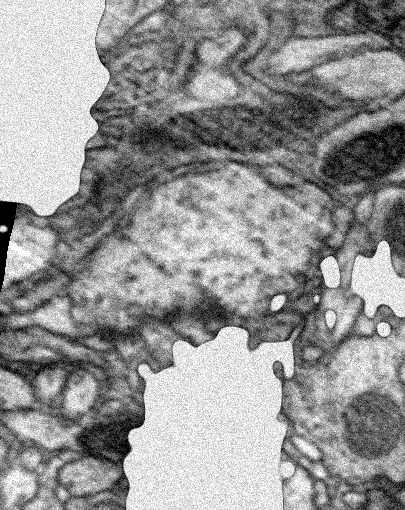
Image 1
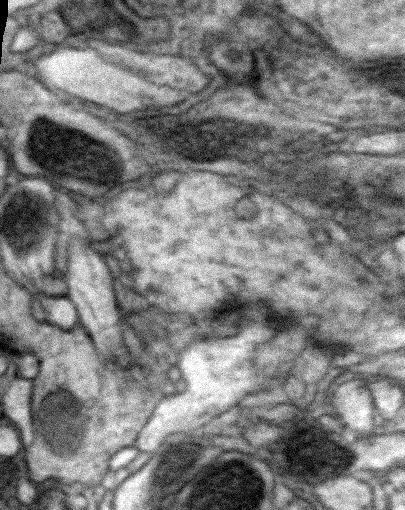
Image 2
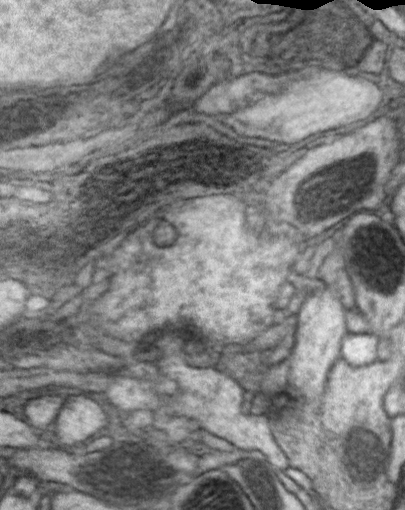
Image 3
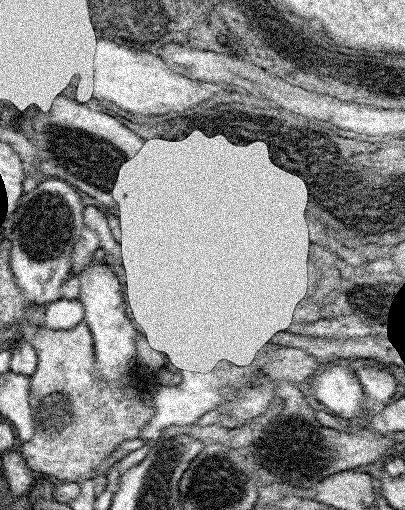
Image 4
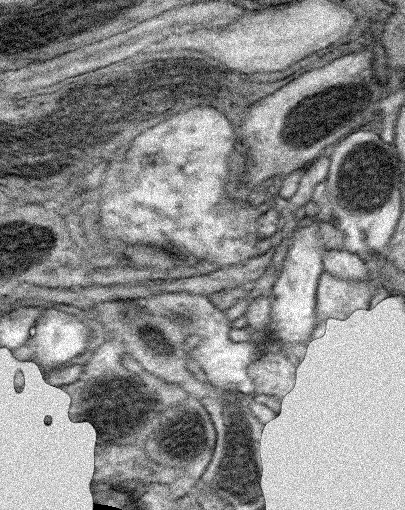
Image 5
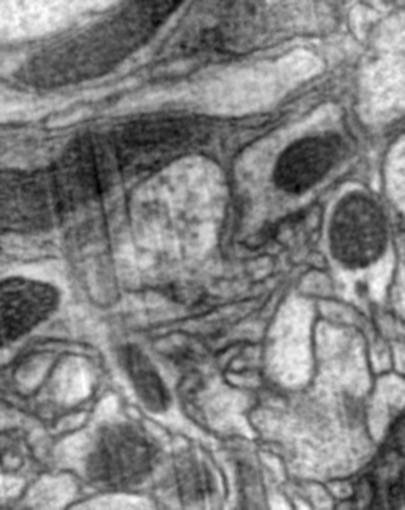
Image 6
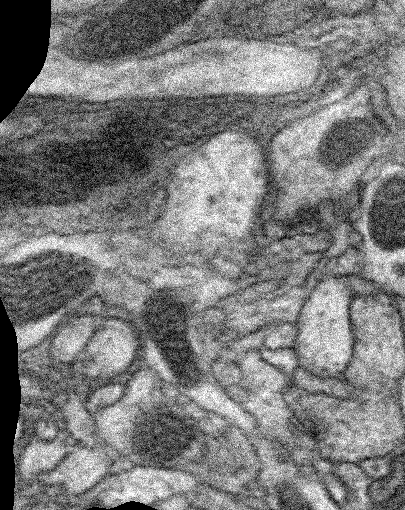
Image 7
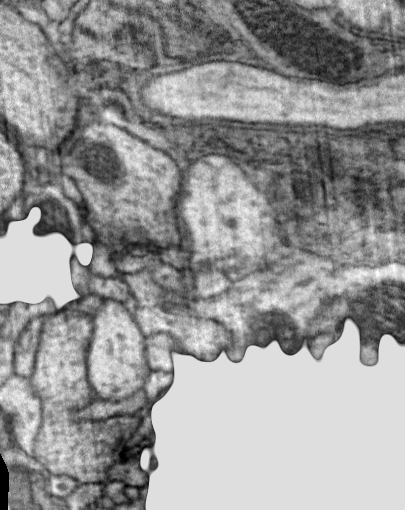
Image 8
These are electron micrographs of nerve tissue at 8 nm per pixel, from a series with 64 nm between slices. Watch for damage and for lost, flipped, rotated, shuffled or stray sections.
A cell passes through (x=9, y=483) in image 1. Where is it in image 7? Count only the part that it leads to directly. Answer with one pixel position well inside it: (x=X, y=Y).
(x=40, y=456)

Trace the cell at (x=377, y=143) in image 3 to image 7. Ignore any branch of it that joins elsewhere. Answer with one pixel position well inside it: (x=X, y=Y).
(x=319, y=160)

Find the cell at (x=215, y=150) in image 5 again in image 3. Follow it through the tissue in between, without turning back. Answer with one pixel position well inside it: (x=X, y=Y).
(x=216, y=281)

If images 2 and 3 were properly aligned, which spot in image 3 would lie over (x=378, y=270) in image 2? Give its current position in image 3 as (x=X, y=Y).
(x=49, y=311)

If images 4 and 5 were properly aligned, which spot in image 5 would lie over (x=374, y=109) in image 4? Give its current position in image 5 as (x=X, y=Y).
(x=12, y=69)

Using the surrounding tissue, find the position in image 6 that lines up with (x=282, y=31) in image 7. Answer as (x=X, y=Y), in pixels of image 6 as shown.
(x=239, y=53)

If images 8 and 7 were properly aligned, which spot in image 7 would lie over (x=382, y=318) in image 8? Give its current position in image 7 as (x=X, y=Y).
(x=59, y=291)

